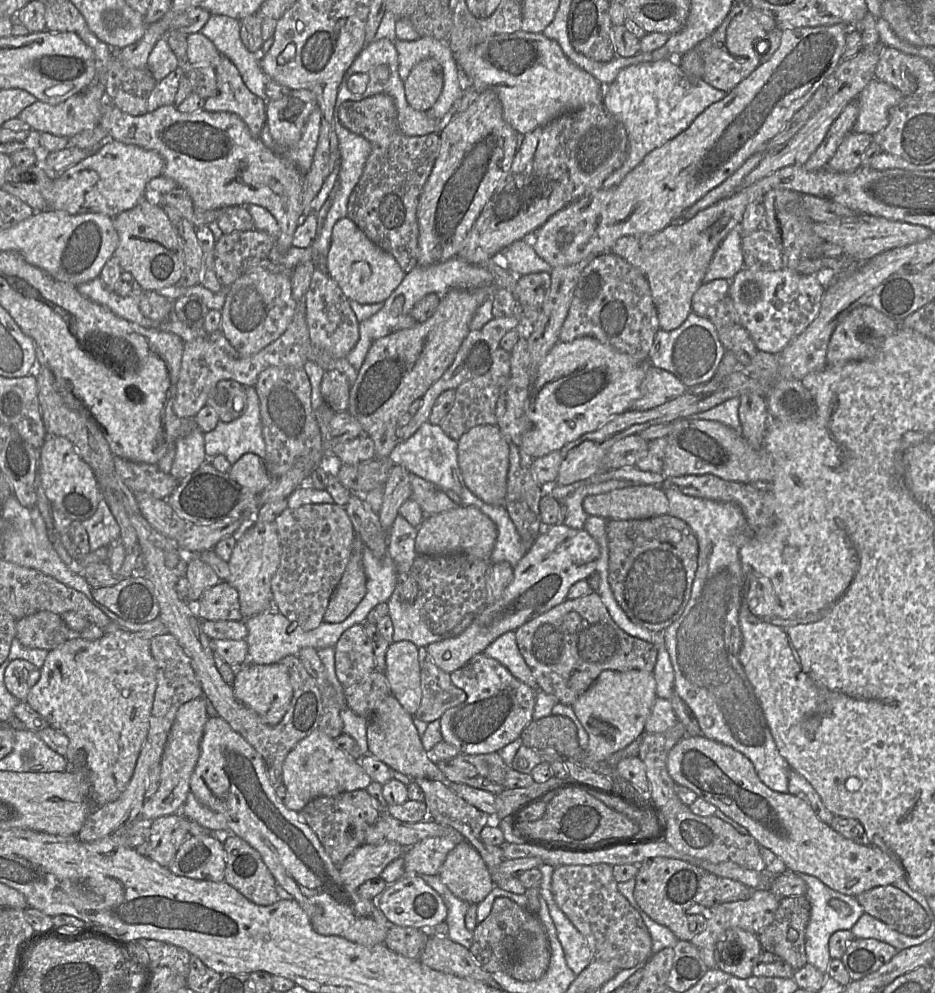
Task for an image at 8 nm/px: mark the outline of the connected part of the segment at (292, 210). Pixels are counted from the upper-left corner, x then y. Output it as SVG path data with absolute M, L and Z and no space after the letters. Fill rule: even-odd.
M105 91L103 98L99 101L89 99L81 93L76 94L56 105L51 105L45 102L36 100L34 103L24 108L20 112L18 117L21 120L23 120L25 123L27 123L29 127L33 130L36 130L38 132L47 132L55 136L62 136L66 138L70 138L81 131L90 130L96 126L102 126L107 132L107 139L109 140L115 140L125 144L132 144L147 150L155 151L162 157L164 162L162 175L174 180L177 183L178 187L185 189L187 193L190 195L190 197L192 198L196 207L203 210L212 210L212 209L222 209L222 208L228 208L228 207L234 207L234 206L239 206L239 207L246 207L249 205L262 206L265 209L267 209L275 217L275 219L278 222L278 225L280 228L280 234L276 238L276 247L278 248L280 254L284 255L292 247L294 232L299 222L303 218L302 192L303 192L303 185L304 185L304 174L293 163L286 160L276 151L265 146L260 138L253 136L250 130L248 129L247 125L243 122L243 120L234 113L210 112L205 109L196 111L193 113L182 113L181 111L177 109L177 106L164 105L153 111L148 111L143 115L132 116L128 113L123 112L118 107L116 107L112 103L111 99L106 95L106 91Z

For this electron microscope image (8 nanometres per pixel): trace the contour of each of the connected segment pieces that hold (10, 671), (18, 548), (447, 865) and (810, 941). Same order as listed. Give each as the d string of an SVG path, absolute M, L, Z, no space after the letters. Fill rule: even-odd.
M14 659L4 673L7 690L20 702L25 702L29 690L37 683L40 669L23 659Z
M14 494L9 496L1 509L2 518L2 538L3 538L3 559L15 563L19 566L36 569L49 575L59 582L82 592L88 599L98 607L109 619L121 625L133 633L143 634L143 637L152 638L157 635L168 634L168 628L156 618L147 623L137 624L123 620L118 615L109 610L106 606L99 603L93 596L93 588L86 582L84 576L72 571L59 557L52 543L49 541L45 521L37 506L22 506Z
M466 840L448 853L438 876L456 897L469 904L481 902L494 887L486 864Z
M797 873L797 875L799 875L806 882L807 891L805 896L807 897L811 905L810 919L806 928L805 937L807 963L814 966L823 974L827 974L828 966L831 961L831 956L829 954L828 948L831 935L839 930L851 930L856 922L859 920L859 918L865 913L865 911L855 897L842 894L829 888L814 876L804 873ZM831 899L839 899L845 902L850 908L850 913L847 915L839 913L830 905Z

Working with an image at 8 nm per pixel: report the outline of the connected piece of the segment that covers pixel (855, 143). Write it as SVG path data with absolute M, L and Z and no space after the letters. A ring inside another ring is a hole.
M851 131L838 147L828 164L832 171L851 173L864 165L866 151L872 142L872 136Z

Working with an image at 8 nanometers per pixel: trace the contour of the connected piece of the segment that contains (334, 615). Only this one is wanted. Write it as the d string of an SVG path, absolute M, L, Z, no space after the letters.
M355 535L351 555L339 584L334 590L324 615L327 623L347 619L366 595L366 575L363 567L365 545Z

